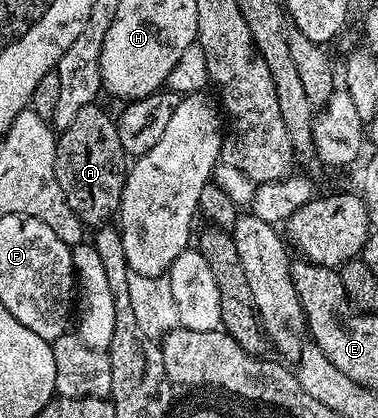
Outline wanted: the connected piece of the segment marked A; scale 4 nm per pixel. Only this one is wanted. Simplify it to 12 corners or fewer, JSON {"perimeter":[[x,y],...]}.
{"perimeter":[[81,106],[55,142],[57,182],[85,226],[119,211],[129,157],[113,116]]}

